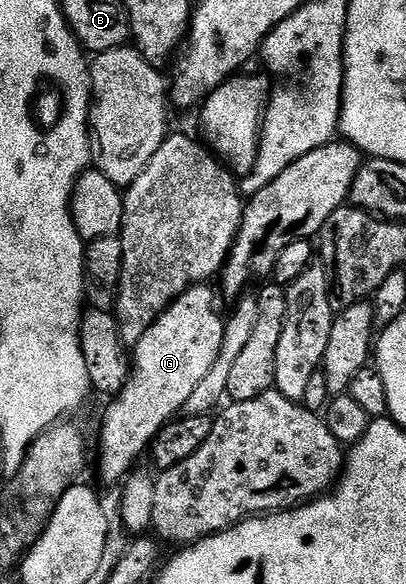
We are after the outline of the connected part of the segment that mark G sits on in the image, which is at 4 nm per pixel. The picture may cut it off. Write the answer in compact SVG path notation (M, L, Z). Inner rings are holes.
M206 282L195 284L184 290L169 306L144 330L144 338L132 348L132 363L126 385L113 397L114 400L106 408L102 416L102 433L98 436L98 472L102 475L103 485L114 486L125 481L131 472L135 471L138 459L143 459L144 453L154 440L154 435L170 423L185 409L188 398L192 396L196 386L212 368L220 354L220 346L224 344L226 316L218 305L220 296L210 289Z

